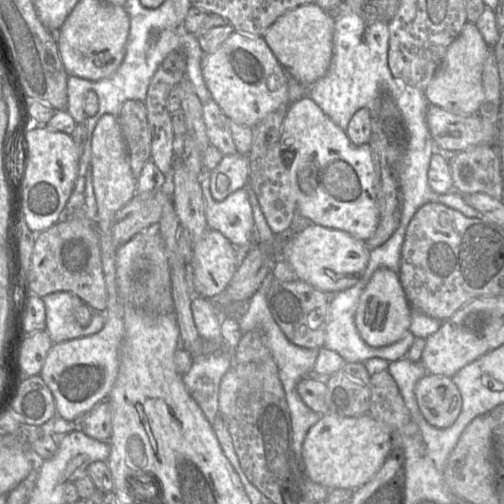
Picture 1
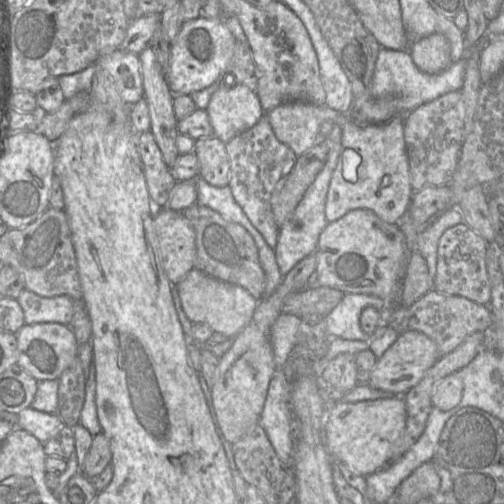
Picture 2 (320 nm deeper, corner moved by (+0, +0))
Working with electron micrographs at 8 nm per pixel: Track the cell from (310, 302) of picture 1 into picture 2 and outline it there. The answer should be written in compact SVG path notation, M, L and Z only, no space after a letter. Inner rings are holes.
M197 202L182 213L196 233L194 268L221 281L240 285L255 299L261 300L265 293L266 277L259 261L257 246L246 228L224 220L218 212Z

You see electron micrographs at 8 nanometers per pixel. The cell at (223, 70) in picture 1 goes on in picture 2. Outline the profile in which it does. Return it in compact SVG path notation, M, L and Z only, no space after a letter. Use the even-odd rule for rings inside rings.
M202 18L184 21L175 40L170 44L170 63L166 81L173 95L190 95L217 82L223 75L233 55L236 39L222 18Z

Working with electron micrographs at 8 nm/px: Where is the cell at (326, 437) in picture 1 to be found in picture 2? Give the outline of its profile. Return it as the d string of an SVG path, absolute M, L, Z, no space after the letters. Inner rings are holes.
M404 395L360 402L327 401L326 448L333 459L343 461L355 474L368 476L391 462L391 453L403 435L407 410Z

